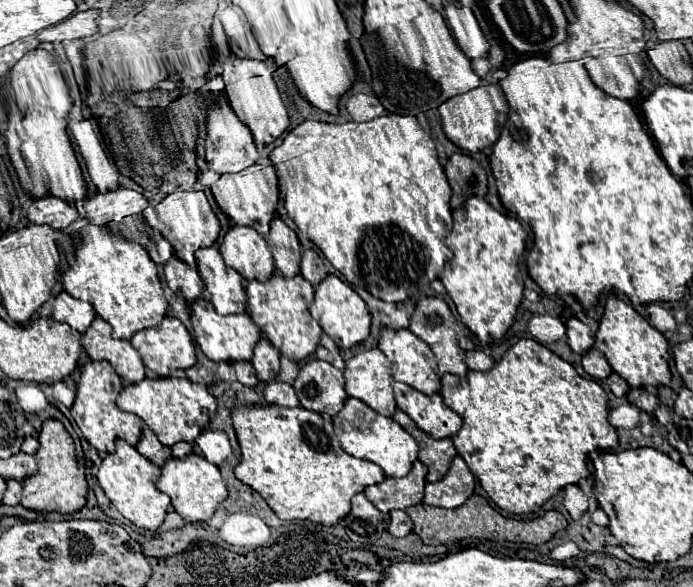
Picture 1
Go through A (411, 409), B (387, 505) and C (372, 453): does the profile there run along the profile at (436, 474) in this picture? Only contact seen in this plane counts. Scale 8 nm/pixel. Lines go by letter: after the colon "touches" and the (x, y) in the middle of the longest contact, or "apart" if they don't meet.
A: touches (421, 428)
B: touches (426, 468)
C: touches (408, 434)

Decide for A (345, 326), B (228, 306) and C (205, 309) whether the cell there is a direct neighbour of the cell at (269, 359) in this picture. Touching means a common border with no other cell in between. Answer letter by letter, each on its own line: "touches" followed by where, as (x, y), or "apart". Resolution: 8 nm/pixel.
A: apart
B: apart
C: touches (254, 348)

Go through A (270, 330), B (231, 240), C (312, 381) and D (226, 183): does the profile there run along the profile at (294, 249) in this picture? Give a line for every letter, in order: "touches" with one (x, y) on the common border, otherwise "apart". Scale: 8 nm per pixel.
A: touches (286, 277)
B: touches (271, 253)
C: apart
D: touches (269, 226)

